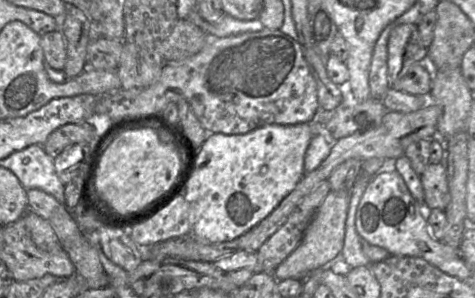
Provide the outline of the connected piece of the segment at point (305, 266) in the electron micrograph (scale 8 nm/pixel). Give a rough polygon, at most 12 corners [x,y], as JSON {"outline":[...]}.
{"outline":[[331,191],[277,280],[341,256],[350,192]]}

